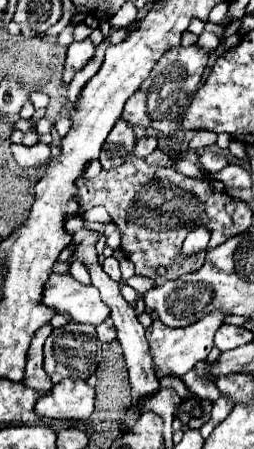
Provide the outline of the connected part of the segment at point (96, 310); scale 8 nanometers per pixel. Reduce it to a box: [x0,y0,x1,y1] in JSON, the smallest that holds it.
[42,272,110,326]

